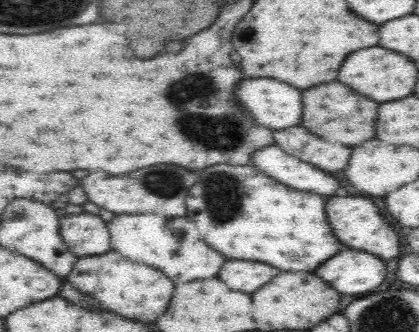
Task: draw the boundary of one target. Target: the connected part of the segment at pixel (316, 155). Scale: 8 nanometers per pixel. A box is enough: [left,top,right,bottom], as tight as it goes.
[275,127,351,171]

